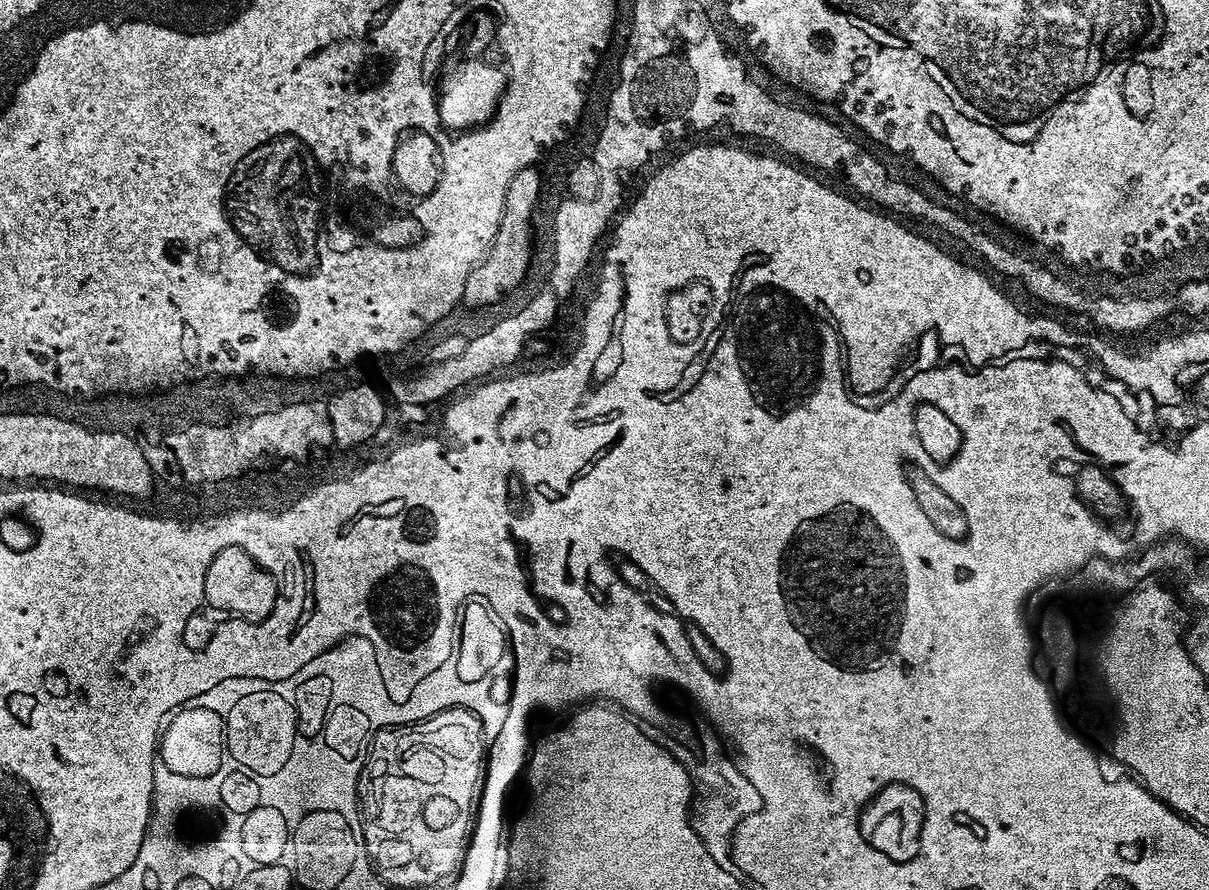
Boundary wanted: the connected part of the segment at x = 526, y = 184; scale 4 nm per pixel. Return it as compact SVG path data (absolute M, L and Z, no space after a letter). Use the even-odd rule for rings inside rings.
M517 173L516 183L508 188L506 206L500 217L500 229L492 242L490 251L480 264L469 271L466 278L468 300L472 304L480 304L483 300L493 300L504 292L504 288L512 288L516 280L522 280L522 273L528 260L528 216L532 216L532 200L538 200L536 192L536 176Z

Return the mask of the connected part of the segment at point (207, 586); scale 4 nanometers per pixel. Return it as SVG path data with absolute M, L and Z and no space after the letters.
M223 548L212 559L210 579L200 584L199 599L195 600L193 613L188 620L187 635L197 636L200 639L197 649L208 652L208 648L212 648L208 637L224 640L224 628L228 628L228 624L248 624L248 628L268 624L280 608L282 593L284 588L280 588L279 578L262 574L243 548Z

